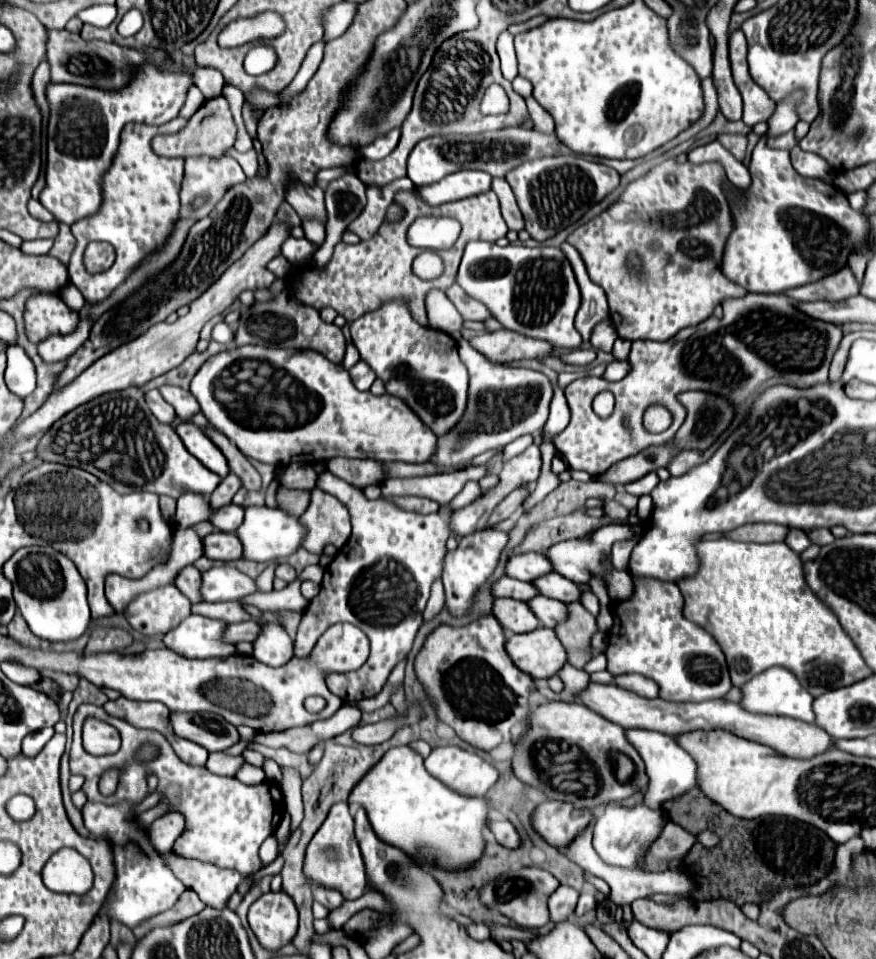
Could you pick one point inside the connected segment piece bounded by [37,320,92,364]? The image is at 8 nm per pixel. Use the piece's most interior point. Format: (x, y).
(56, 348)

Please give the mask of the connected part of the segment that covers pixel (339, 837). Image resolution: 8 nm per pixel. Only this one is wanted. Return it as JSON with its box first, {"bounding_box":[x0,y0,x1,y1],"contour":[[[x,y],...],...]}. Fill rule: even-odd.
{"bounding_box":[305,802,369,900],"contour":[[[339,802],[331,808],[327,820],[317,830],[317,834],[311,838],[307,852],[305,852],[305,876],[311,880],[311,884],[319,884],[331,890],[339,890],[345,900],[357,900],[363,896],[363,892],[369,886],[369,880],[365,876],[365,864],[361,858],[359,844],[355,840],[353,832],[353,816],[349,812],[347,802]]]}

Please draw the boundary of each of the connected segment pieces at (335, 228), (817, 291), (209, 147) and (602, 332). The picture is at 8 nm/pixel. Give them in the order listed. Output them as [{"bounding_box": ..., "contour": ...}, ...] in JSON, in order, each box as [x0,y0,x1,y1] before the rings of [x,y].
[{"bounding_box":[313,174,365,268],"contour":[[[345,174],[343,178],[329,182],[325,188],[327,238],[313,254],[313,266],[323,268],[323,264],[331,260],[333,248],[341,242],[345,228],[361,214],[365,202],[365,184],[355,174]]]},{"bounding_box":[785,266,859,302],"contour":[[[849,266],[835,272],[835,276],[827,276],[827,280],[817,280],[815,284],[805,284],[803,288],[791,288],[791,292],[785,292],[787,298],[797,302],[847,300],[855,294],[859,294],[859,284]]]},{"bounding_box":[153,96,235,156],"contour":[[[217,96],[213,100],[207,100],[191,118],[187,128],[183,128],[179,134],[173,134],[169,138],[165,136],[155,136],[153,138],[153,150],[159,156],[197,156],[197,154],[207,154],[207,156],[221,156],[227,148],[231,148],[235,142],[235,122],[229,110],[229,104],[223,96]]]},{"bounding_box":[591,320,617,352],"contour":[[[603,320],[601,324],[595,326],[593,336],[591,336],[593,348],[603,350],[603,352],[611,352],[615,340],[617,340],[617,332],[615,332],[615,328],[613,328],[613,324],[609,320]]]}]

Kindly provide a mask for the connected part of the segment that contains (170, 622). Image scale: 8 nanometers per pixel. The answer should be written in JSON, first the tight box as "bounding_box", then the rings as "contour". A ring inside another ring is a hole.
{"bounding_box":[125,584,191,638],"contour":[[[173,584],[137,596],[125,610],[133,630],[147,638],[165,636],[167,630],[177,628],[189,614],[191,602]]]}

